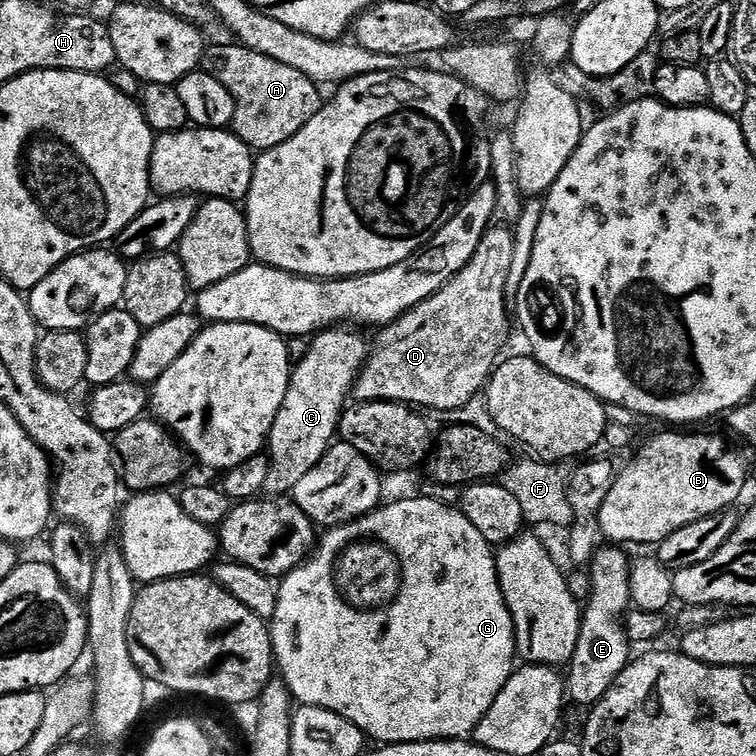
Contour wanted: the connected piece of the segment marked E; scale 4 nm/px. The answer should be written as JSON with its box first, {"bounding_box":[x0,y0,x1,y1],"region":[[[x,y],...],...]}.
{"bounding_box":[566,552,631,706],"region":[[[605,552],[599,553],[593,561],[591,596],[582,608],[580,633],[574,654],[570,657],[572,673],[566,676],[566,696],[576,704],[595,706],[611,690],[622,670],[629,664],[630,643],[624,631],[625,615],[631,603],[629,569],[608,568],[612,558]]]}

